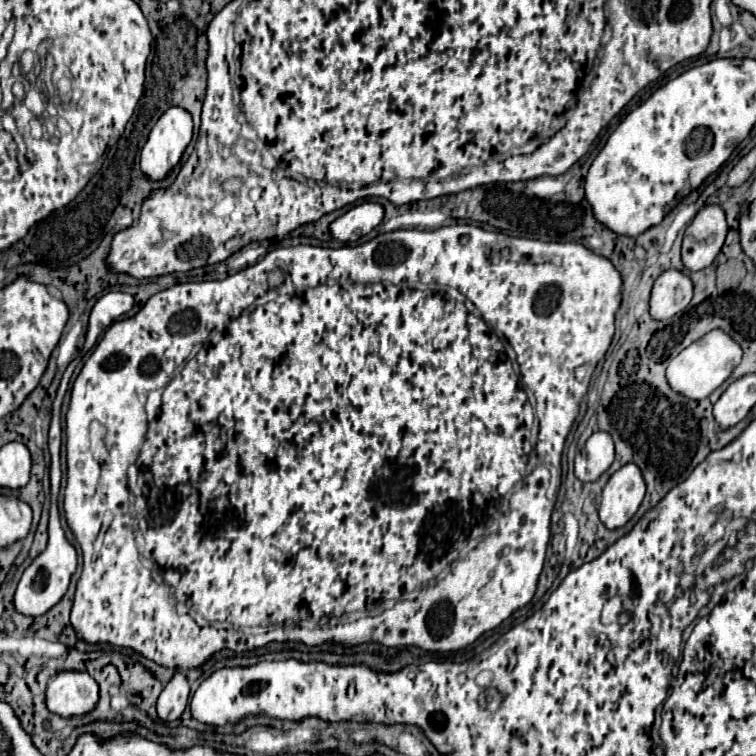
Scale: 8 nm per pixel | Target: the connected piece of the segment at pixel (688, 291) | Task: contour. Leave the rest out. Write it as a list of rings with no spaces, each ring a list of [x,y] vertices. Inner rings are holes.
[[[668,269],[656,281],[650,299],[650,315],[654,319],[670,319],[684,311],[692,299],[692,279],[678,271]]]

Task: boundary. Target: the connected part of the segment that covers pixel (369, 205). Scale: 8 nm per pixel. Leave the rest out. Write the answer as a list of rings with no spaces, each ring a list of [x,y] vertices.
[[[364,201],[352,207],[342,217],[338,217],[330,225],[330,233],[334,239],[340,241],[358,241],[360,237],[376,229],[382,223],[382,219],[384,219],[384,207],[374,201]]]

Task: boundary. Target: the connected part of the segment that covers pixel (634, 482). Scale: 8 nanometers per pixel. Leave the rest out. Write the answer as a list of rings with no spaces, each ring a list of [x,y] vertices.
[[[626,463],[610,475],[600,503],[600,519],[608,529],[622,527],[640,507],[646,493],[644,477],[636,463]]]

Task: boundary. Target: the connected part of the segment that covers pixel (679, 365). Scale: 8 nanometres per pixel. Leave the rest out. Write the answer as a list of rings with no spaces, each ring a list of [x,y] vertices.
[[[712,329],[708,335],[694,341],[678,357],[670,361],[666,369],[666,379],[676,393],[682,393],[690,399],[704,399],[730,377],[740,359],[742,359],[742,347],[726,331]]]

